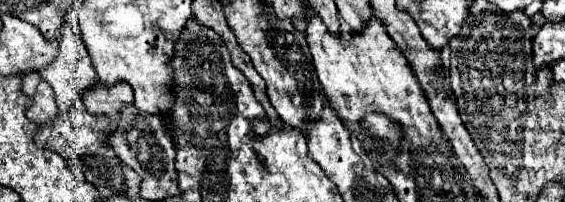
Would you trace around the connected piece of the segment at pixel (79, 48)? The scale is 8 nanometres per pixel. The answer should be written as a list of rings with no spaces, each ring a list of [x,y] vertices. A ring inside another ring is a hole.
[[[69,29],[59,37],[59,53],[41,71],[41,77],[53,87],[61,113],[71,111],[75,101],[83,99],[81,93],[97,83],[97,75],[93,73],[89,53],[79,33]]]

